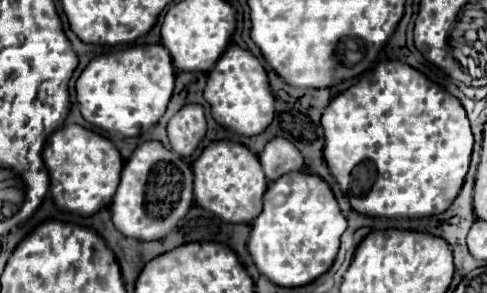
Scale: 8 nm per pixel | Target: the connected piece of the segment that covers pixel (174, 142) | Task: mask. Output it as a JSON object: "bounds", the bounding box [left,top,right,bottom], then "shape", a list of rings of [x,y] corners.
{"bounds":[168,104,206,156],"shape":[[[186,104],[168,122],[170,146],[180,156],[190,156],[206,134],[206,116],[200,104]]]}

